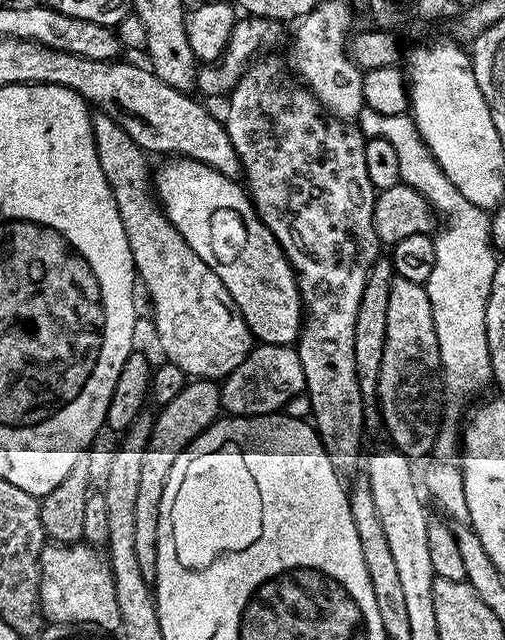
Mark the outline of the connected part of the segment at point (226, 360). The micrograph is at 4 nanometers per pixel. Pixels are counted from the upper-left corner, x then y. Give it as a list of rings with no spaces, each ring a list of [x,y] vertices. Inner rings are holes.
[[[103,113],[93,114],[92,132],[94,149],[98,149],[98,165],[102,165],[102,173],[106,173],[106,181],[114,193],[114,201],[122,217],[122,229],[126,229],[126,241],[130,245],[136,274],[143,290],[145,287],[152,298],[152,319],[156,322],[156,339],[164,350],[163,358],[178,365],[178,369],[182,369],[185,376],[192,379],[224,380],[227,375],[234,373],[234,369],[238,369],[238,365],[242,365],[242,361],[246,361],[246,357],[252,352],[252,331],[234,305],[226,285],[222,285],[218,273],[214,273],[214,269],[210,269],[210,265],[206,265],[206,261],[202,261],[202,257],[198,257],[198,253],[194,253],[194,249],[186,245],[182,233],[174,229],[172,222],[161,211],[154,194],[154,175],[150,167],[148,171],[149,156],[137,145],[134,137],[130,137],[130,133],[126,133],[126,129],[118,125],[118,121]]]

